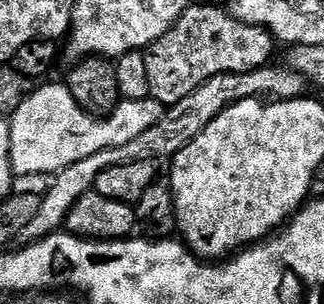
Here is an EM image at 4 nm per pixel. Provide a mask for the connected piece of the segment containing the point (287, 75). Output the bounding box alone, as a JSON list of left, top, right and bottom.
[17,65,308,245]

